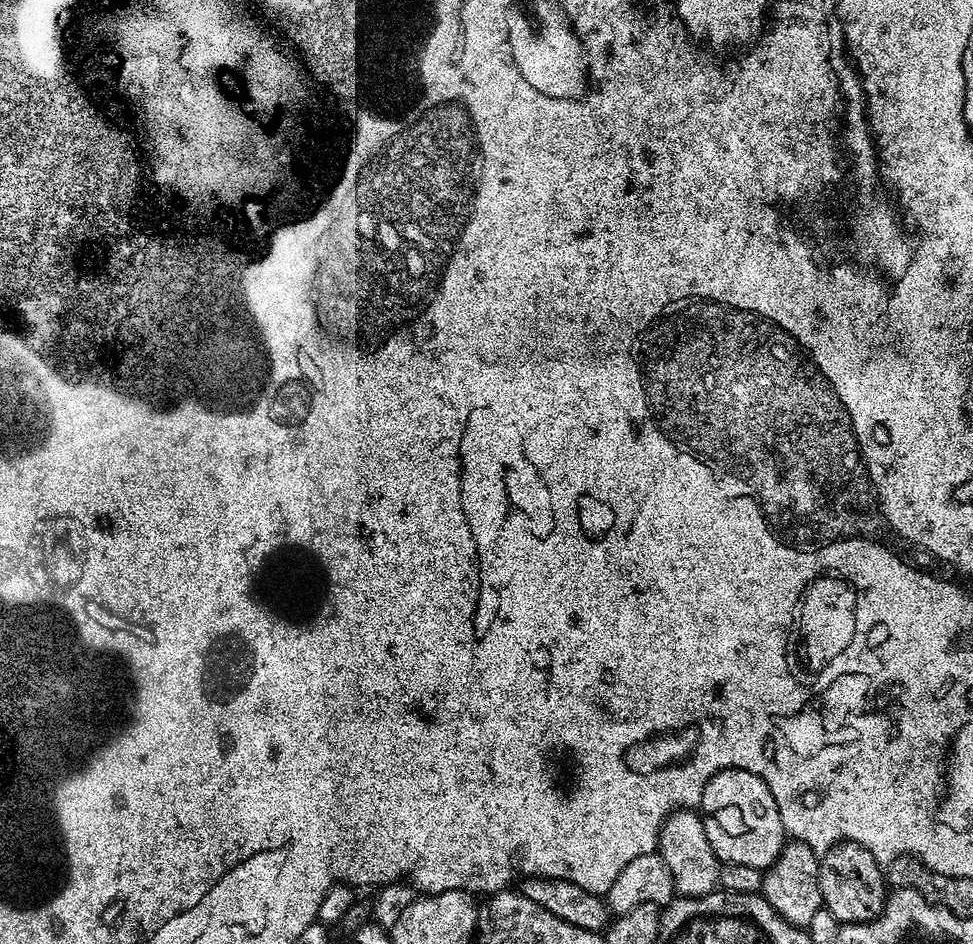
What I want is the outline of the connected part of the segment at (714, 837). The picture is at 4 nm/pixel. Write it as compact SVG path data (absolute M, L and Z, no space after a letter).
M727 768L714 773L702 790L698 811L704 821L706 838L710 838L710 846L721 865L741 864L767 870L785 846L786 833L782 826L782 818L778 814L778 802L774 802L774 794L770 794L770 786L766 786L766 782L758 778L758 774L750 774L750 770Z

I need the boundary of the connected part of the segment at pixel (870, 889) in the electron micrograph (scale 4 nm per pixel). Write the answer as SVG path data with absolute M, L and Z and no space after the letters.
M849 840L835 844L820 856L818 886L822 890L826 912L840 924L865 924L878 918L890 891L885 869L876 861L874 854Z

